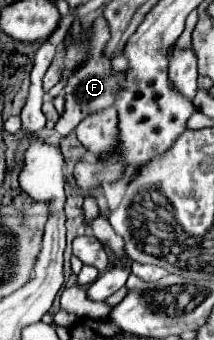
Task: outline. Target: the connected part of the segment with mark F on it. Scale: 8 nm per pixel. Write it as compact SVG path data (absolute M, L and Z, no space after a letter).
M99 16L93 22L93 36L91 36L91 48L89 48L89 60L67 80L65 92L67 92L67 102L65 102L65 112L59 118L59 122L55 124L57 134L65 136L69 132L75 130L75 126L79 124L79 120L83 120L87 114L107 108L113 104L115 100L115 90L117 90L117 80L121 74L111 74L111 64L109 60L101 58L101 50L105 46L105 42L109 40L109 28L107 22L103 20L103 16Z

